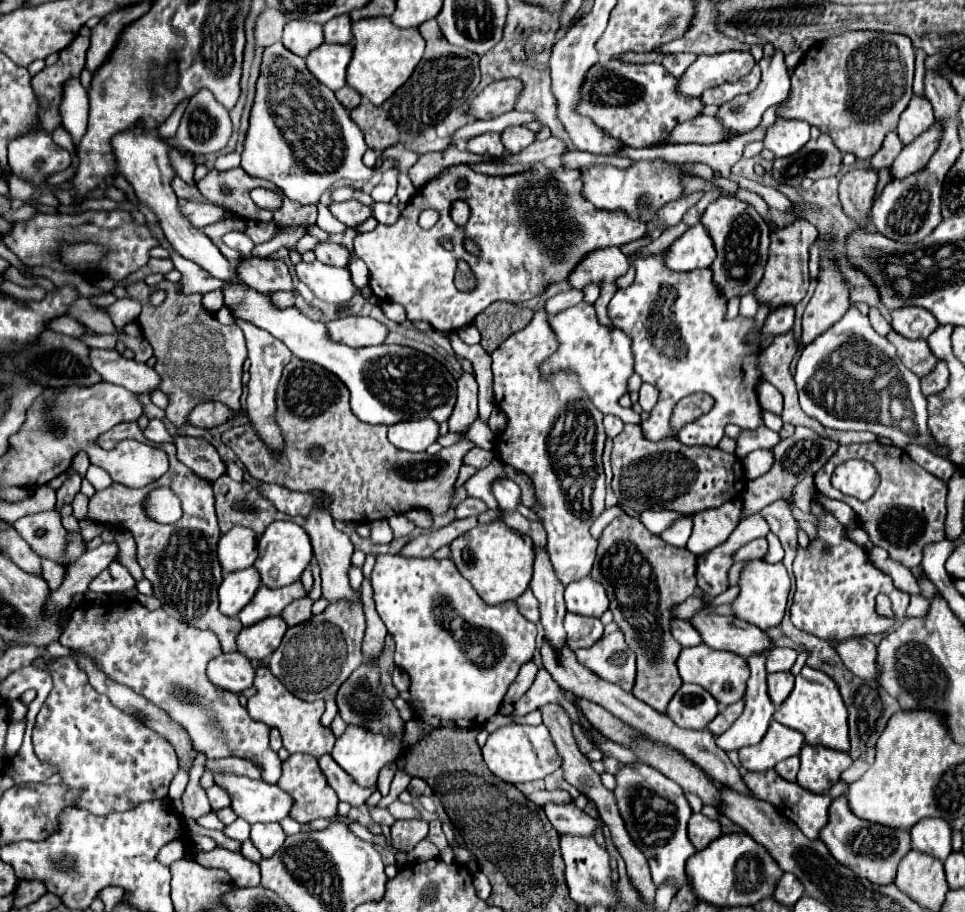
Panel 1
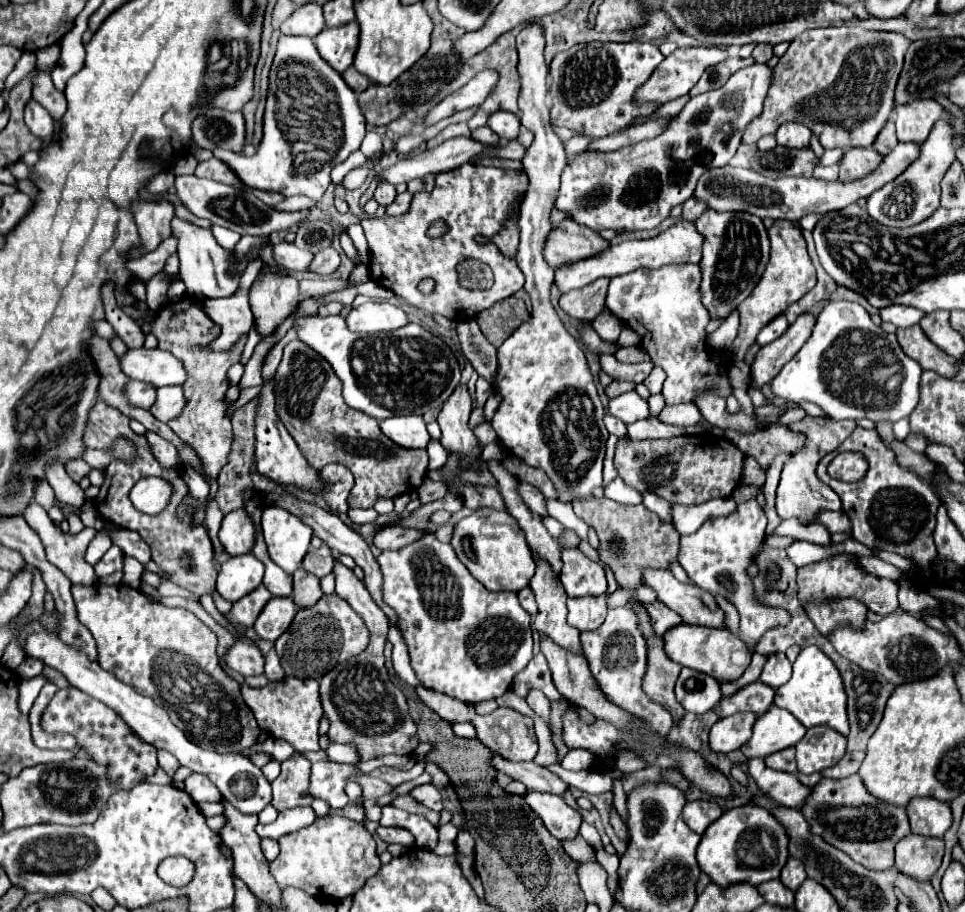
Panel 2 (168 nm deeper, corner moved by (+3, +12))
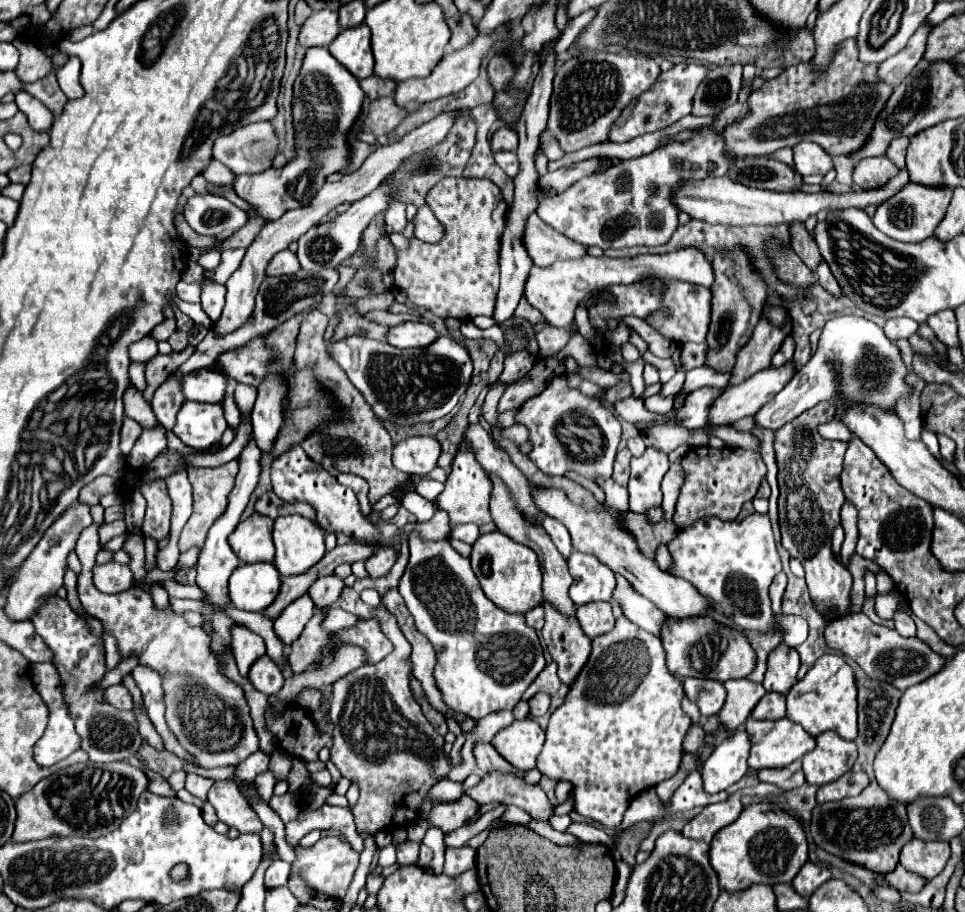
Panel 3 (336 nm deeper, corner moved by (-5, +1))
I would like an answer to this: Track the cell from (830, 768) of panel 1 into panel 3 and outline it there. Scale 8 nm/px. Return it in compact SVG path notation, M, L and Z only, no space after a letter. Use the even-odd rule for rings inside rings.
M836 732L816 736L816 748L802 758L806 782L822 786L838 780L854 766L856 756L856 744L840 738Z

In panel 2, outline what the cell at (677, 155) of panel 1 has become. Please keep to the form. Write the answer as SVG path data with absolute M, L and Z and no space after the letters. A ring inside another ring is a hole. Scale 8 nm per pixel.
M572 137L568 141L564 141L564 149L566 149L566 155L568 159L574 159L574 155L582 153L590 143L590 137Z

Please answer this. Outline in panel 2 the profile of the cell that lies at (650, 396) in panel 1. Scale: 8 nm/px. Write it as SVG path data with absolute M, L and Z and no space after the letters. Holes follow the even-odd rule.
M654 367L652 373L648 375L648 379L644 381L644 385L650 389L650 393L660 393L660 391L662 391L662 383L664 383L664 379L666 379L664 369Z

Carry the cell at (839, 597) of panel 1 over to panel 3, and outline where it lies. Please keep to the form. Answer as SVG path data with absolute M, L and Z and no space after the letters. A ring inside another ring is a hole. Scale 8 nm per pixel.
M902 610L894 612L894 624L896 624L896 630L902 636L914 636L916 634L916 624L914 624L912 616L906 614L906 612L902 612Z

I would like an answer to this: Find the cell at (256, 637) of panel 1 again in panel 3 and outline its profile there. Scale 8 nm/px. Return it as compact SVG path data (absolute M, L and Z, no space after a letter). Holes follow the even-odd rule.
M304 594L300 600L286 606L286 610L274 620L274 632L286 648L290 648L292 642L302 634L312 614L314 614L314 602L308 598L308 594Z

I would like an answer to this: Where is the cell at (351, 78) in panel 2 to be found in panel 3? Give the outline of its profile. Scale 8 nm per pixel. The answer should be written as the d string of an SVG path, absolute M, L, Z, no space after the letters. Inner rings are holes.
M370 76L370 78L360 80L360 86L362 86L362 90L370 102L376 98L382 98L382 96L392 96L392 92L396 90L396 82L382 80L378 76Z

